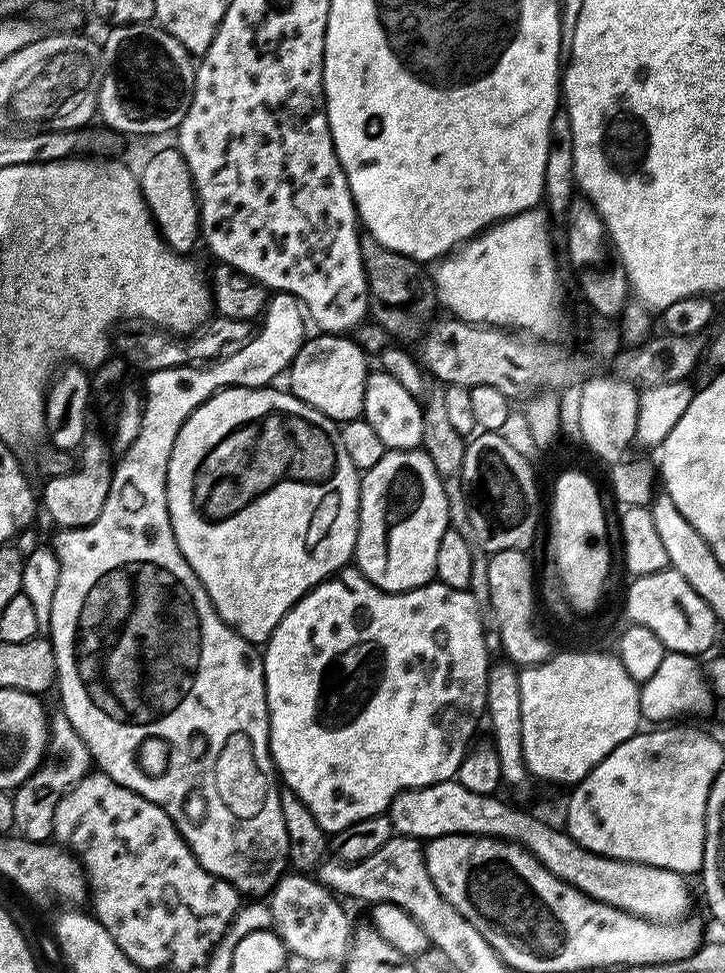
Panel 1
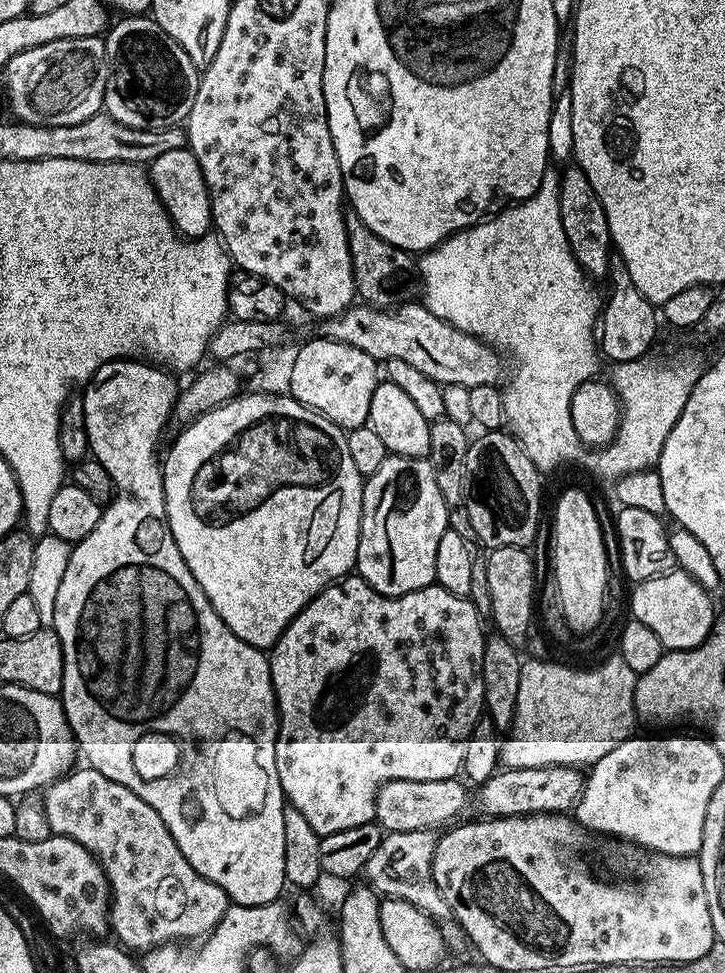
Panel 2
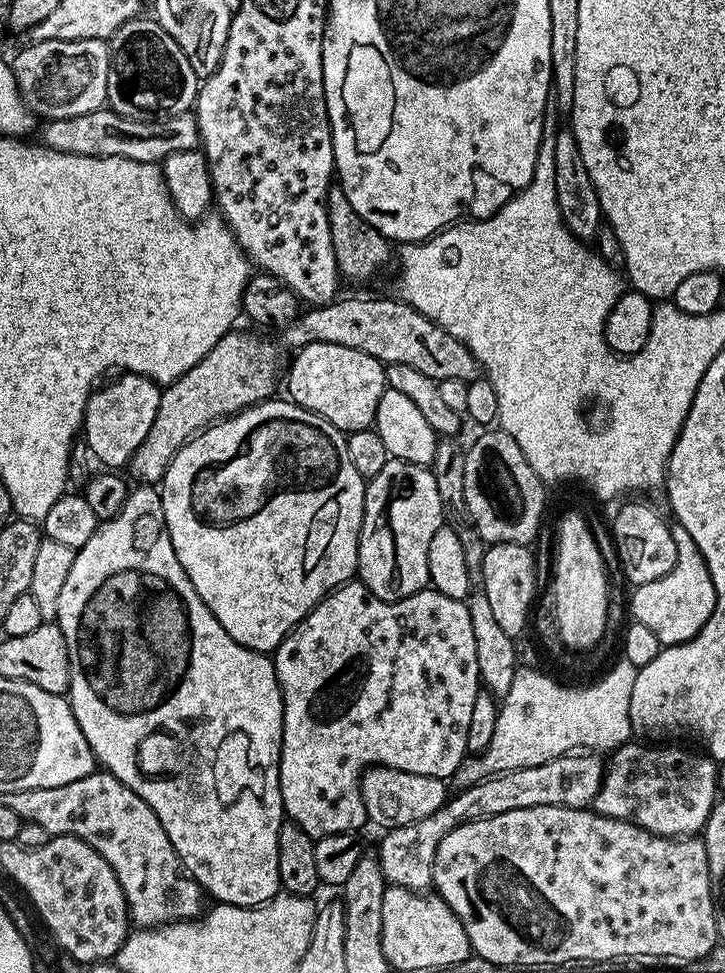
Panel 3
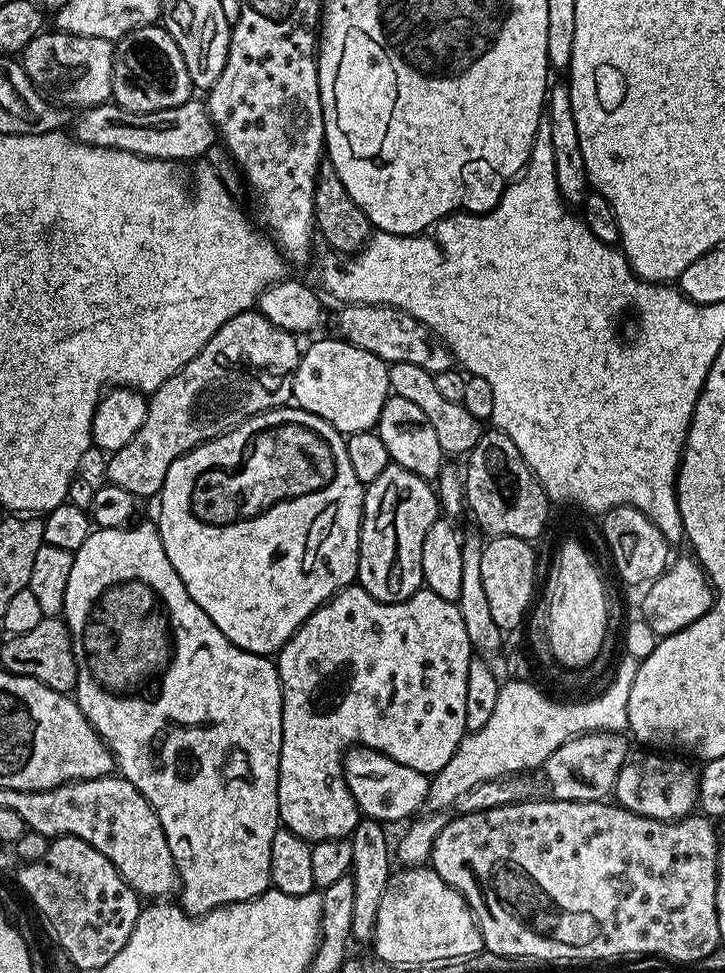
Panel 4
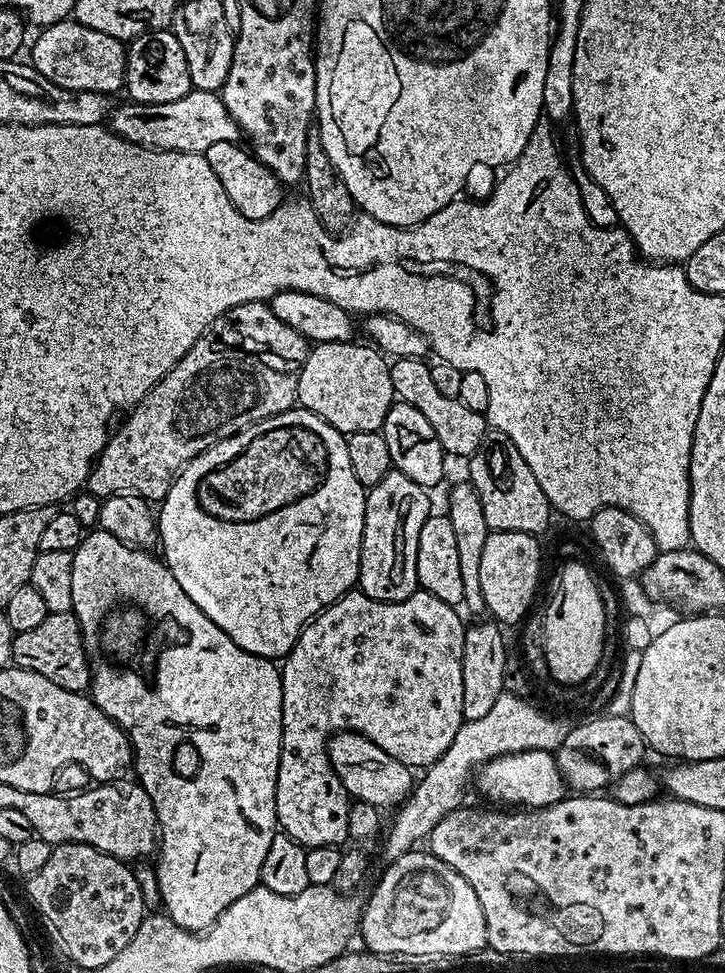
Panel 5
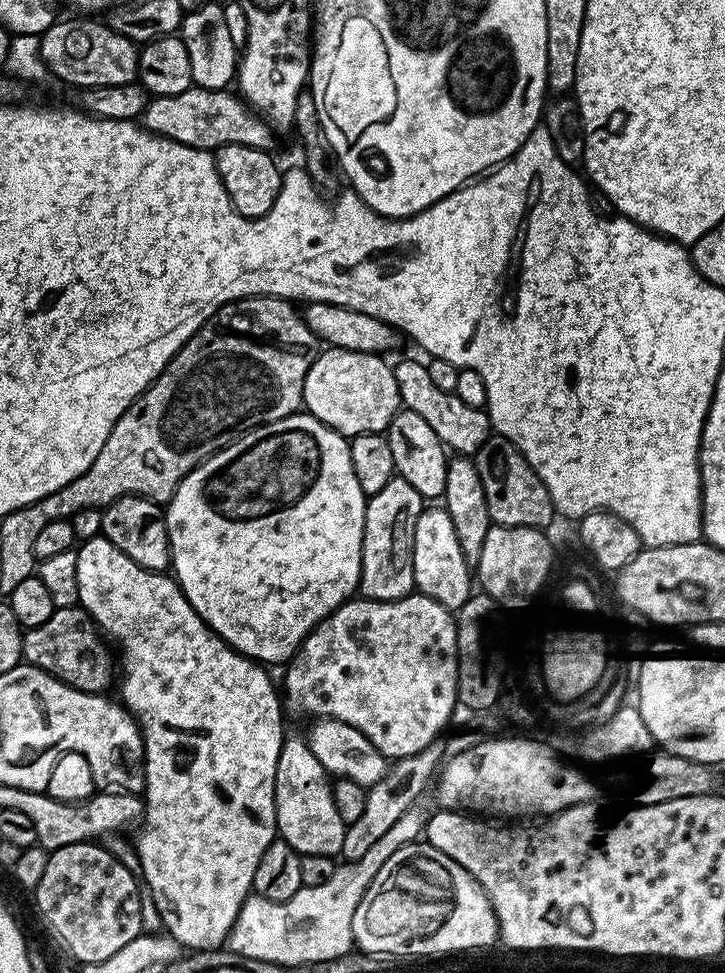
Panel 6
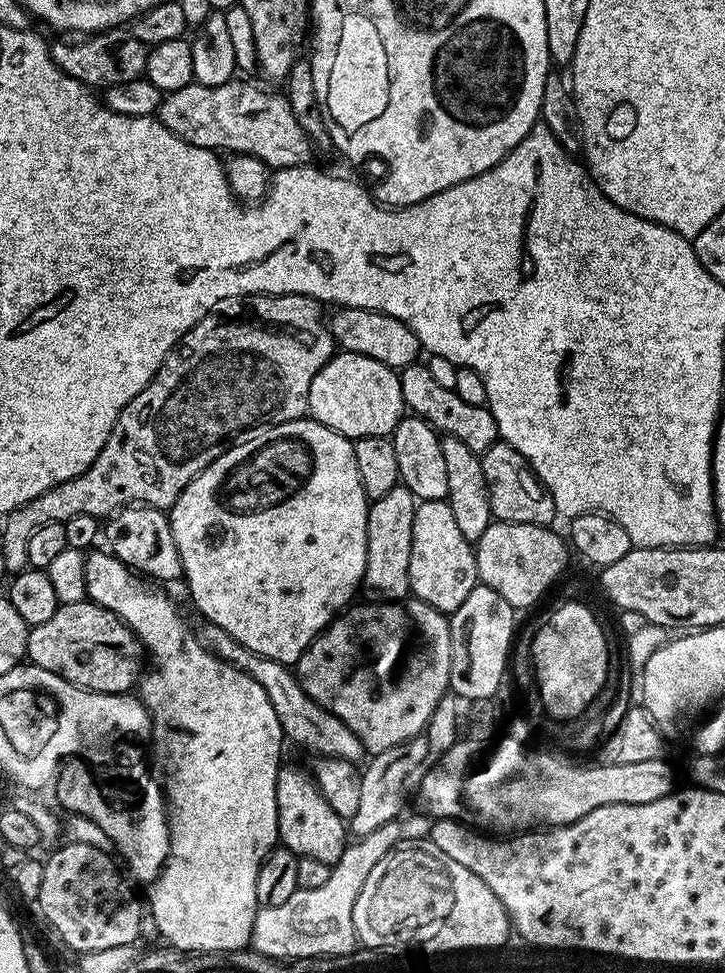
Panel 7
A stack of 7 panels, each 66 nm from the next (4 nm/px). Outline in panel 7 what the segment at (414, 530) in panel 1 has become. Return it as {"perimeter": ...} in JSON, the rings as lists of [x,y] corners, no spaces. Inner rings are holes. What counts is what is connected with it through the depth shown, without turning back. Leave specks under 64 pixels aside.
{"perimeter":[[[403,486],[371,501],[366,526],[366,570],[362,592],[372,602],[400,602],[409,595],[410,542],[414,532],[414,514],[418,501]]]}

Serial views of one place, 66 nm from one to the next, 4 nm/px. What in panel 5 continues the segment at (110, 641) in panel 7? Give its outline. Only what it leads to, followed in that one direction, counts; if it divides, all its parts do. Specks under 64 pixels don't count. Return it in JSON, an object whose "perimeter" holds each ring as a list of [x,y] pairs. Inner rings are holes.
{"perimeter":[[[71,611],[49,612],[42,623],[34,626],[34,630],[15,633],[12,638],[12,664],[34,674],[42,674],[42,678],[50,678],[50,682],[54,682],[54,686],[62,686],[62,690],[84,694],[92,683],[90,657],[84,649],[80,624]]]}

